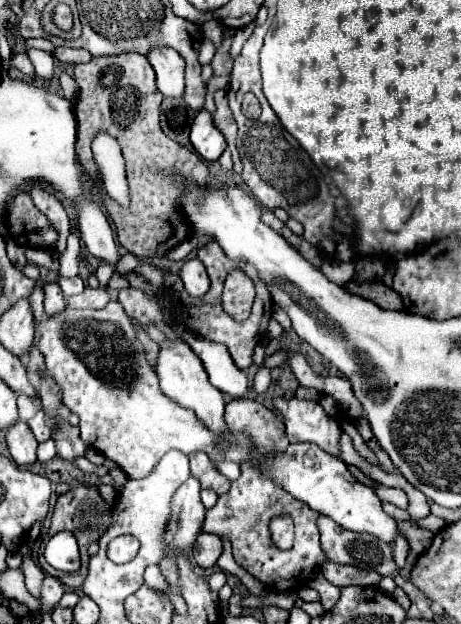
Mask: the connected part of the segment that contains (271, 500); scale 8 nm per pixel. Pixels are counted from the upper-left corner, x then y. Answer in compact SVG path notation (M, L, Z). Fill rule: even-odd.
M248 461L242 463L242 475L238 477L238 481L232 483L232 489L226 495L220 495L214 507L206 509L202 531L228 537L232 543L236 563L242 565L250 575L254 575L266 587L274 587L276 591L296 591L306 587L310 575L324 563L324 553L318 539L320 533L316 527L318 515L320 513L306 507L306 503L292 499L266 475L256 471ZM276 515L294 517L296 545L290 551L270 551L268 523Z

